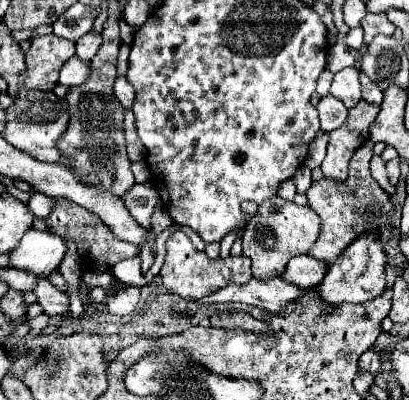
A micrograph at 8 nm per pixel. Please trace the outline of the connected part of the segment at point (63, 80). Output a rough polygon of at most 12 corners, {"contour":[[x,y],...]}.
{"contour":[[77,56],[63,64],[59,84],[83,84],[83,62]]}

